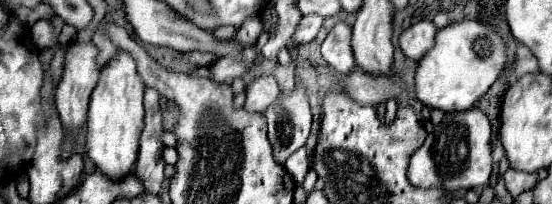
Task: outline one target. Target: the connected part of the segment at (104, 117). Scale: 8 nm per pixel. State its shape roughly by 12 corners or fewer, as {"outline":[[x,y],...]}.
{"outline":[[118,53],[88,109],[86,153],[112,181],[134,173],[144,123],[136,61]]}

